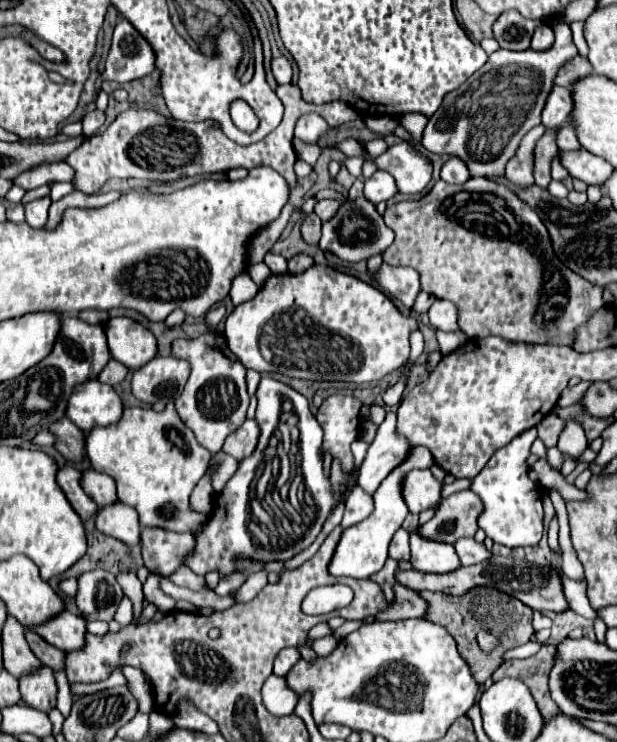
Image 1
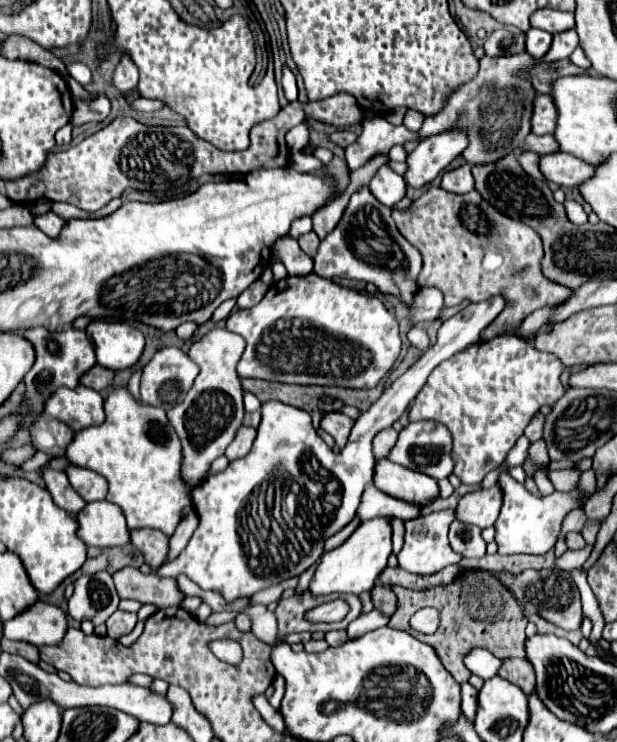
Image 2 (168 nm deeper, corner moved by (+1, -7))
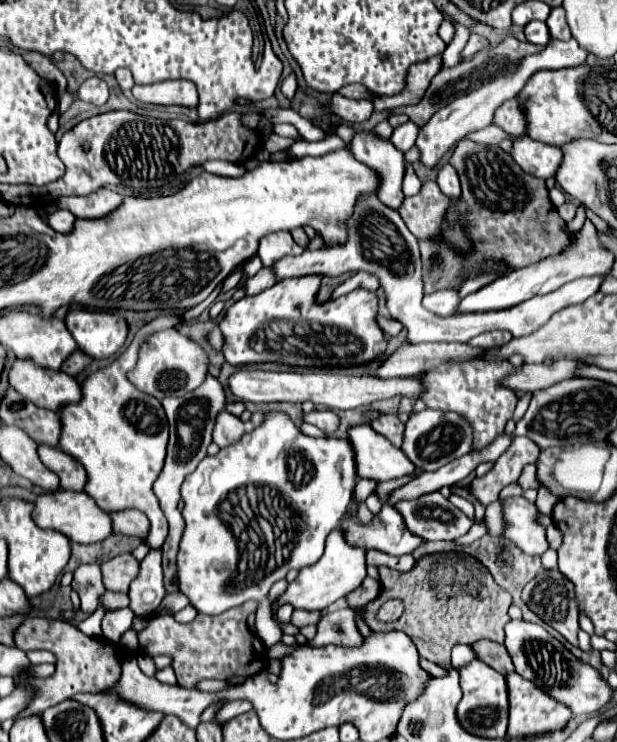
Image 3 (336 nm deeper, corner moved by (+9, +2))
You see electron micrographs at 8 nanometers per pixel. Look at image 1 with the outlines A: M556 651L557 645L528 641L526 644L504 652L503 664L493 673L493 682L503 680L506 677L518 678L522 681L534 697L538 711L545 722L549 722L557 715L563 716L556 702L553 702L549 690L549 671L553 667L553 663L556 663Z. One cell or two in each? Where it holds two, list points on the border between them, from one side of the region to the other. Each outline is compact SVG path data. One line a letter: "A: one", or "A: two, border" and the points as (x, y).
A: two, border (543, 644), (528, 657), (516, 657), (506, 659), (503, 662)

